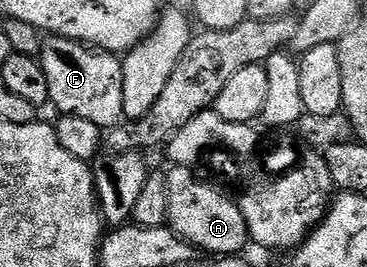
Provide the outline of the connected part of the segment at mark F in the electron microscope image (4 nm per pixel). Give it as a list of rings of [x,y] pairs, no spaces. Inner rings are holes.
[[[48,35],[43,38],[38,60],[46,71],[46,83],[50,83],[50,102],[61,109],[59,111],[61,114],[87,119],[101,131],[107,131],[121,124],[124,117],[122,99],[124,63],[117,54],[93,51],[81,41]]]

